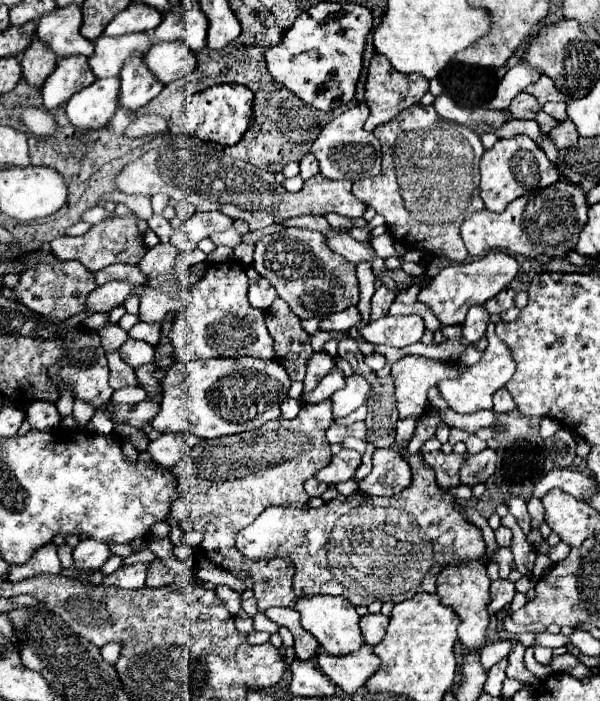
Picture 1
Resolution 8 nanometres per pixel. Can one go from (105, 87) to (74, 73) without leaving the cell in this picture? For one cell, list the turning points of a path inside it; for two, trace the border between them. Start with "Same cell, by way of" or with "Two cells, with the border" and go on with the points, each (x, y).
Two cells, with the border (65, 105), (76, 92), (93, 84), (97, 79)

